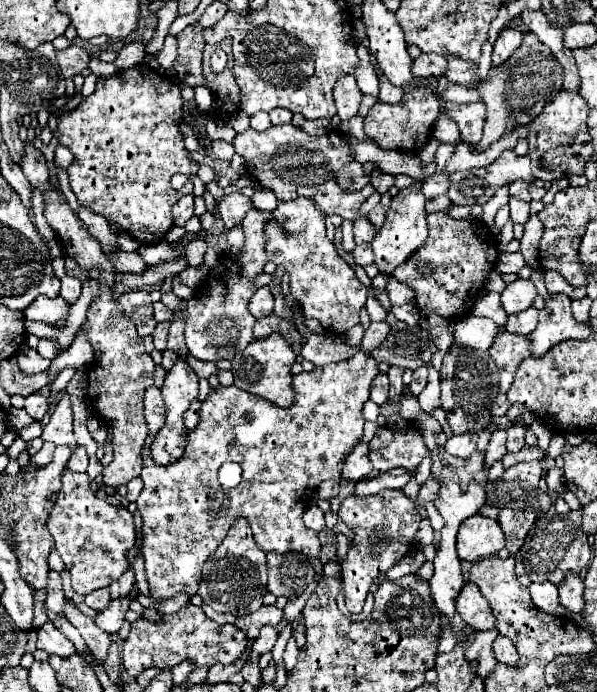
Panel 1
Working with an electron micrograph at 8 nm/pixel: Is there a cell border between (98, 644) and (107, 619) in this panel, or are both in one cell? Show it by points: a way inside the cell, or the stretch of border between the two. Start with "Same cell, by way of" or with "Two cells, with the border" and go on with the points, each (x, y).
Two cells, with the border (95, 618), (96, 626), (99, 626), (104, 632), (111, 634), (113, 637)

